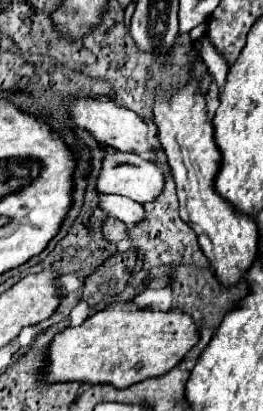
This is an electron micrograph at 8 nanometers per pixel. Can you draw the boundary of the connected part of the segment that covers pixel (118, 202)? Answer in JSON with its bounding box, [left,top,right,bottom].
[98,194,144,224]

